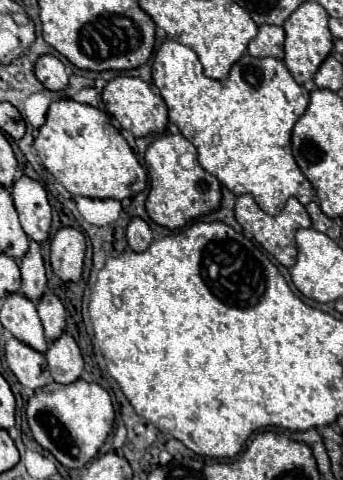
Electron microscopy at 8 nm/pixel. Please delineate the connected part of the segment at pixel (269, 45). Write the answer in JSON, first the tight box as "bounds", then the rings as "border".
{"bounds":[247,26,285,58],"border":[[[259,26],[259,34],[249,42],[247,52],[251,56],[273,56],[273,58],[283,58],[283,40],[285,32],[281,26]]]}

